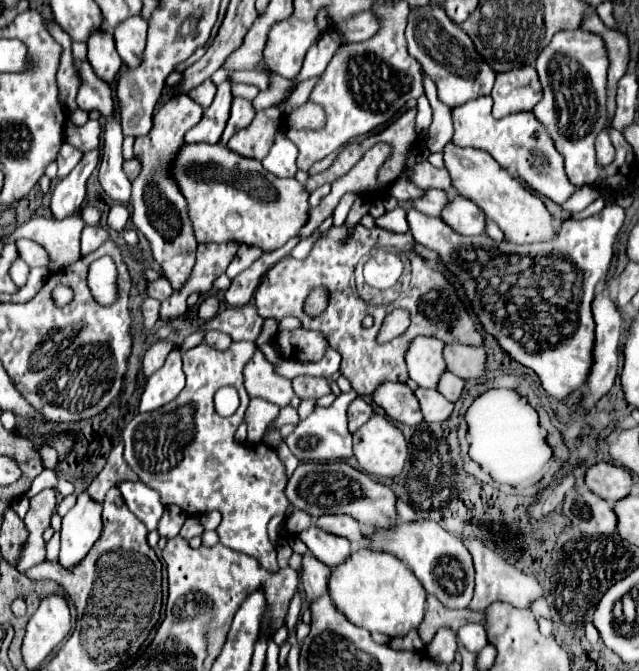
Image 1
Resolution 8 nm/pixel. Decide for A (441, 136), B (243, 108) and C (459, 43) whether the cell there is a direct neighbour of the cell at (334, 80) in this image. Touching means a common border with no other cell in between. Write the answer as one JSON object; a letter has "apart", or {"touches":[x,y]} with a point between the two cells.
{"A":{"touches":[422,83]},"B":"apart","C":{"touches":[406,44]}}

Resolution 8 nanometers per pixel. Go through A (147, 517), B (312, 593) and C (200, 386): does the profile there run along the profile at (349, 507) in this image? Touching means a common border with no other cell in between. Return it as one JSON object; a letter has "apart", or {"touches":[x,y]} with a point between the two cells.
{"A":"apart","B":"apart","C":{"touches":[285,492]}}

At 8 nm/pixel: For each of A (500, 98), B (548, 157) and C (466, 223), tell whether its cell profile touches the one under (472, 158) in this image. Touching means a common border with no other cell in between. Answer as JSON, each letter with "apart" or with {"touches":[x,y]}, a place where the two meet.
{"A":"apart","B":{"touches":[482,150]},"C":{"touches":[474,202]}}

